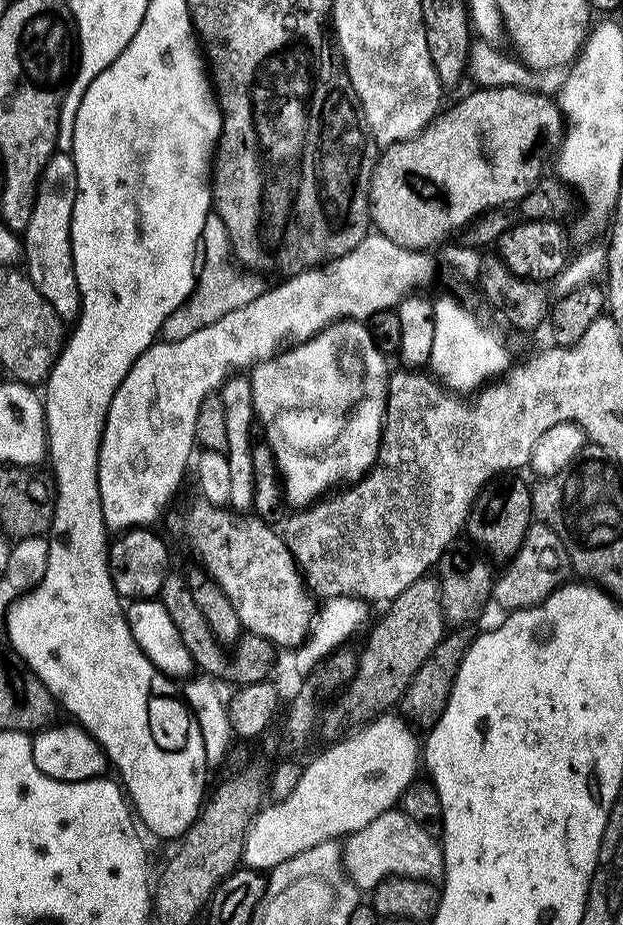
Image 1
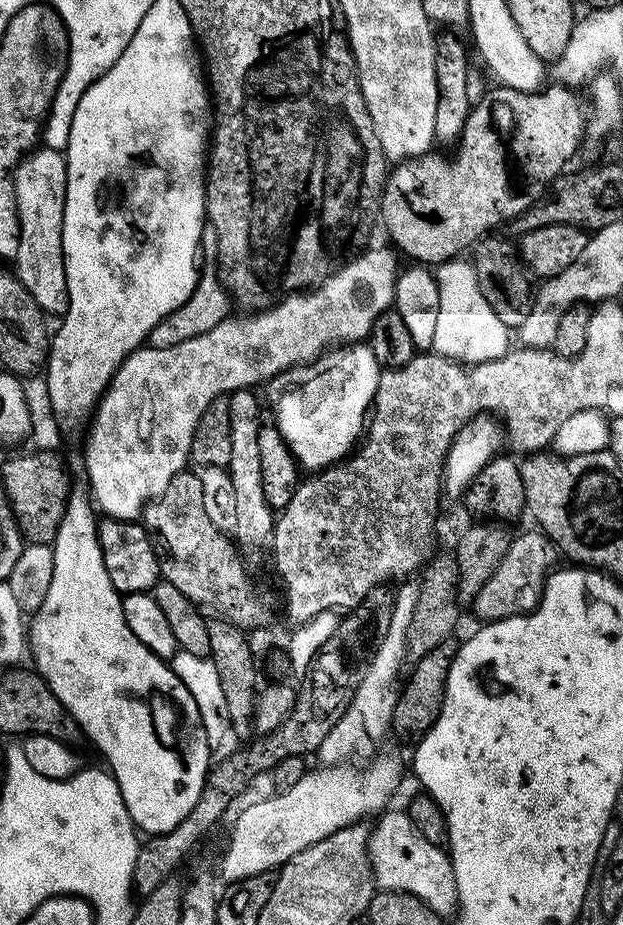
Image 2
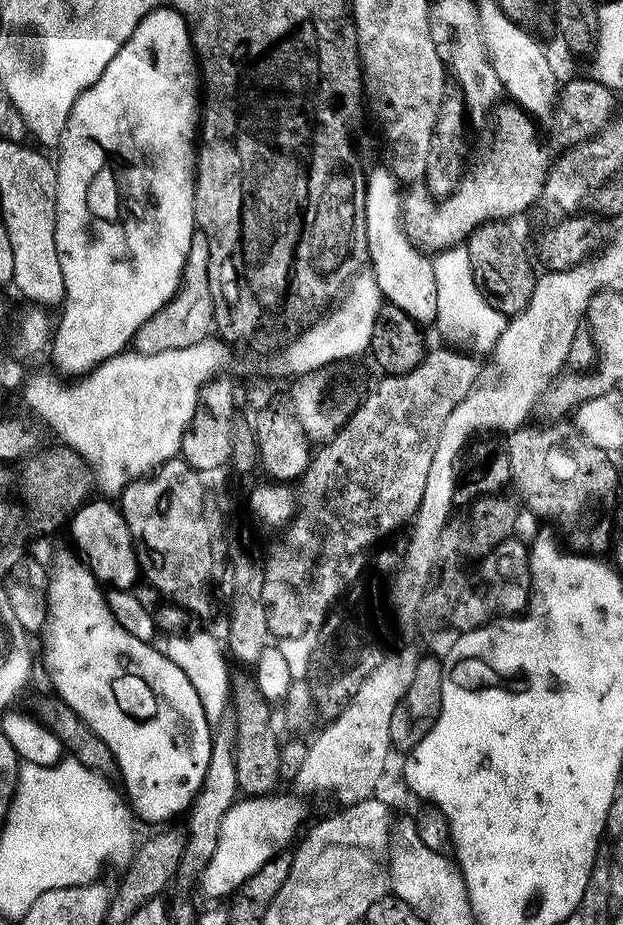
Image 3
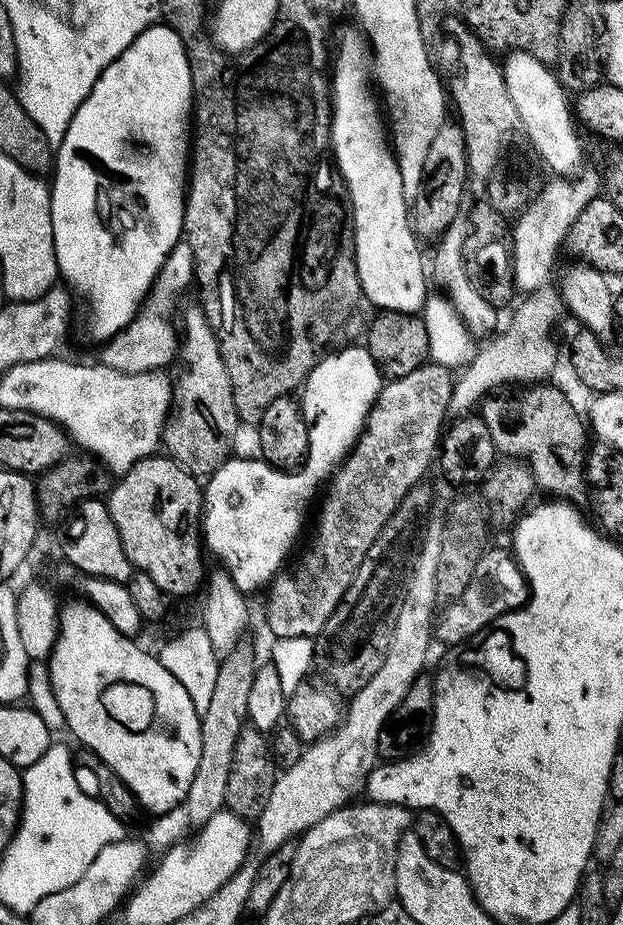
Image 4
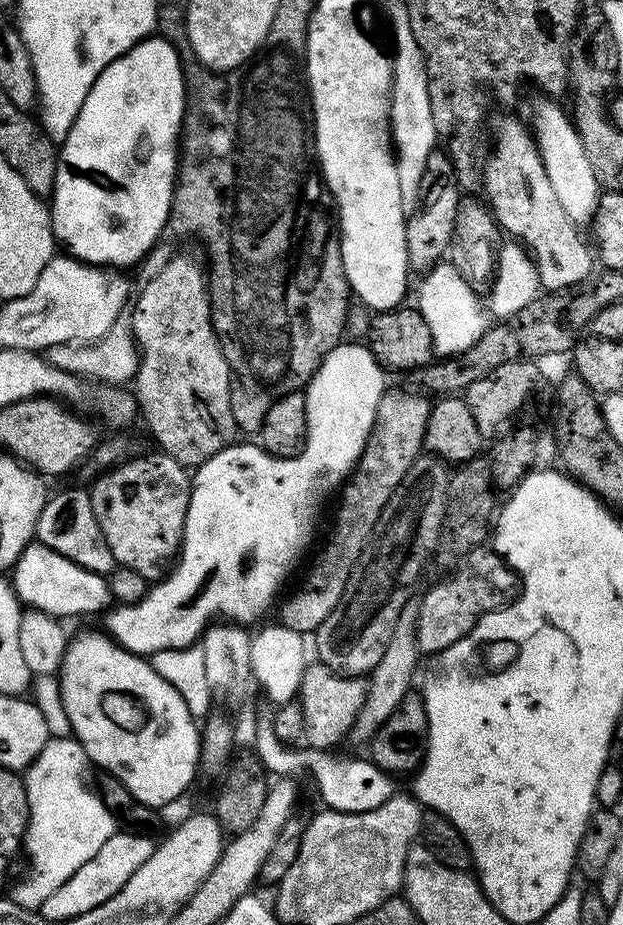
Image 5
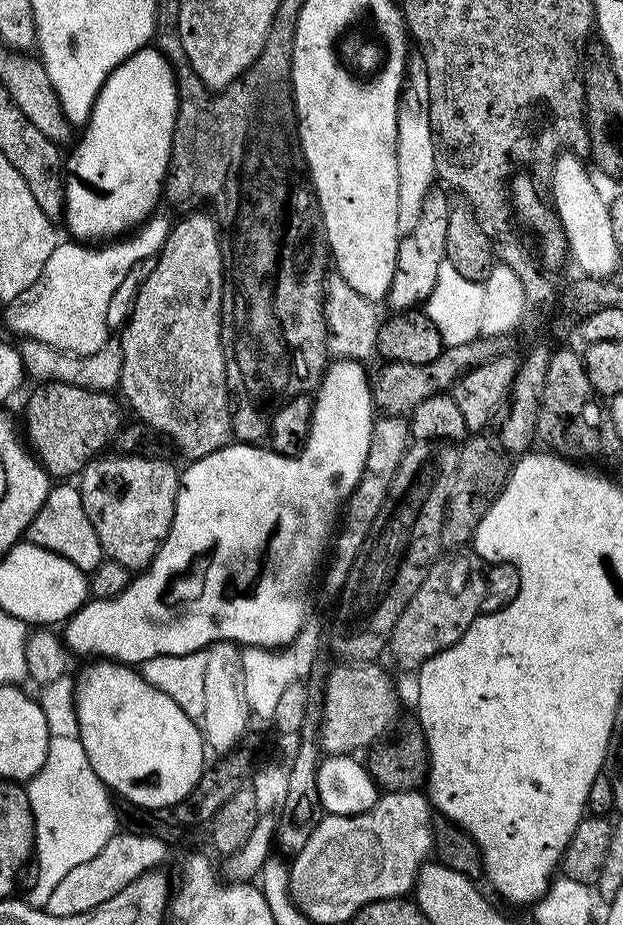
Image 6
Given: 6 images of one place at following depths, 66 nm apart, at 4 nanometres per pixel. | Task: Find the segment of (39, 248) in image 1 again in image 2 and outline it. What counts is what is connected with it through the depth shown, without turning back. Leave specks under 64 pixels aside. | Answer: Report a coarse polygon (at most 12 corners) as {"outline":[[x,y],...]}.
{"outline":[[68,158],[16,167],[14,275],[49,317],[68,309],[62,218]]}

